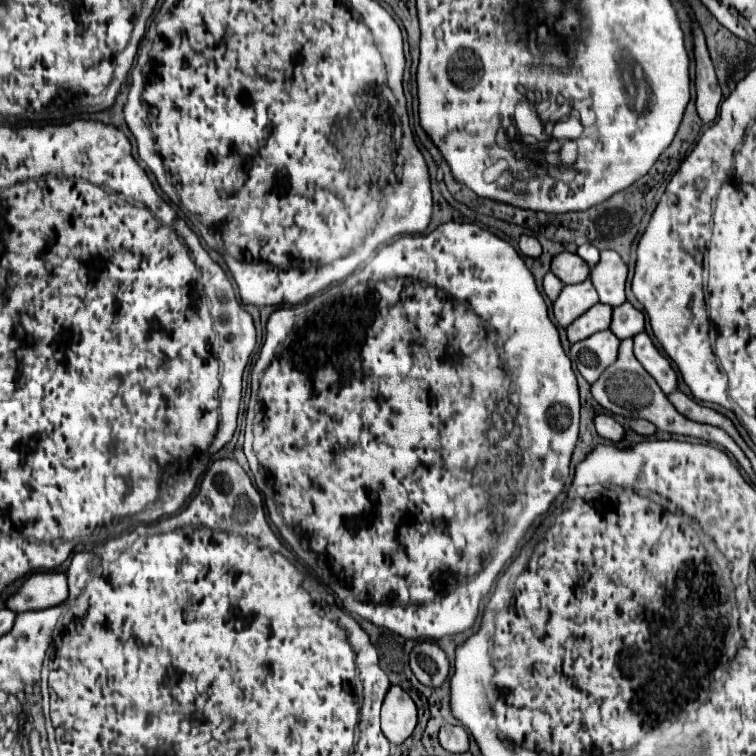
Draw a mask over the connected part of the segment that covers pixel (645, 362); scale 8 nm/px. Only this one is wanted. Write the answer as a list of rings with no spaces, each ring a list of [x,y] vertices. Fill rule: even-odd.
[[[646,332],[638,334],[634,338],[634,352],[640,364],[650,372],[650,376],[660,384],[664,394],[672,394],[678,384],[678,376],[666,356],[660,354],[660,350],[652,344],[650,336]]]

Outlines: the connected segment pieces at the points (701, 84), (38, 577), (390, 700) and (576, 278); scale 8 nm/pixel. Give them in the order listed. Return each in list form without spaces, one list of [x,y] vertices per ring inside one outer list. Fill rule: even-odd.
[[[694,20],[694,56],[696,56],[696,110],[702,122],[712,122],[718,114],[722,92],[704,44],[704,34],[696,20]]]
[[[36,572],[22,588],[8,598],[6,606],[14,612],[44,610],[62,604],[68,598],[68,580],[64,572]]]
[[[390,686],[382,704],[382,732],[394,742],[402,744],[416,726],[416,704],[414,700],[400,688]]]
[[[562,252],[562,254],[554,256],[554,260],[552,260],[552,272],[564,284],[580,284],[580,282],[588,280],[590,266],[584,260],[580,260],[578,254]]]

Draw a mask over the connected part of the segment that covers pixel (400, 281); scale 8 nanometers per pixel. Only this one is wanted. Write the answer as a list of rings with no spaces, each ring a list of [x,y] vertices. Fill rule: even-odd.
[[[446,222],[429,234],[425,230],[421,234],[404,234],[392,238],[391,242],[376,244],[369,257],[369,261],[367,260],[367,264],[364,264],[362,269],[354,271],[351,276],[342,281],[326,286],[326,290],[301,302],[300,305],[304,305],[304,312],[300,312],[300,316],[294,315],[292,309],[295,306],[291,306],[291,304],[282,305],[282,307],[290,306],[290,308],[278,308],[270,314],[270,318],[266,322],[266,338],[262,344],[262,348],[268,348],[268,356],[258,356],[258,360],[252,366],[252,368],[260,368],[260,376],[264,372],[264,376],[260,378],[260,388],[258,388],[258,396],[256,396],[262,418],[258,424],[254,424],[252,434],[246,432],[248,438],[244,442],[244,454],[250,460],[250,470],[254,474],[254,482],[266,498],[266,506],[270,510],[270,520],[280,530],[280,536],[292,546],[292,550],[296,554],[300,554],[304,560],[308,560],[310,566],[314,566],[318,570],[324,584],[328,584],[330,588],[336,588],[336,594],[348,612],[358,614],[360,618],[372,622],[380,628],[388,628],[390,632],[396,632],[404,638],[440,640],[444,636],[452,636],[452,634],[470,630],[474,626],[474,622],[478,618],[480,600],[493,591],[496,580],[514,558],[520,538],[528,532],[532,522],[540,514],[544,514],[550,508],[550,504],[556,500],[556,496],[564,490],[564,482],[570,472],[570,458],[572,458],[572,452],[574,452],[574,446],[578,440],[578,424],[580,424],[578,382],[576,382],[576,374],[572,370],[570,358],[562,350],[558,330],[548,316],[548,306],[536,286],[532,272],[524,264],[522,256],[506,240],[498,238],[496,234],[484,230],[476,224]],[[460,300],[468,302],[474,310]],[[482,320],[486,320],[490,326],[494,326],[496,332],[491,330],[486,332],[486,328],[482,328]],[[364,348],[366,348],[368,372],[364,372],[364,376],[354,376],[356,356],[358,356],[358,362],[364,362]],[[344,376],[352,376],[352,380],[348,380],[348,384],[342,384],[342,388],[336,388],[336,380],[342,380]],[[519,394],[528,428],[524,424],[524,418],[520,418],[518,410],[516,410]],[[458,401],[462,402],[460,408],[456,408]],[[530,452],[534,454],[534,458],[540,458],[540,460],[538,460],[538,466],[534,464],[532,476],[526,482],[530,464],[532,464]],[[260,466],[268,468],[268,482],[270,482],[270,488],[274,490],[276,502],[272,500],[272,492],[270,492],[268,484],[264,484]],[[518,514],[522,516],[522,530],[520,530],[520,524],[504,524],[504,522],[512,522]],[[476,520],[480,520],[480,528],[484,528],[486,524],[490,528],[484,528],[484,534],[482,532],[478,534]]]

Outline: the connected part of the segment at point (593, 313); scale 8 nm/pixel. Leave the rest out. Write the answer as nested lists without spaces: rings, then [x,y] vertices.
[[[596,304],[588,312],[584,312],[574,324],[570,324],[566,328],[568,340],[572,344],[580,342],[580,340],[586,340],[588,336],[592,336],[592,334],[596,334],[600,330],[608,330],[610,322],[612,322],[612,306]]]

